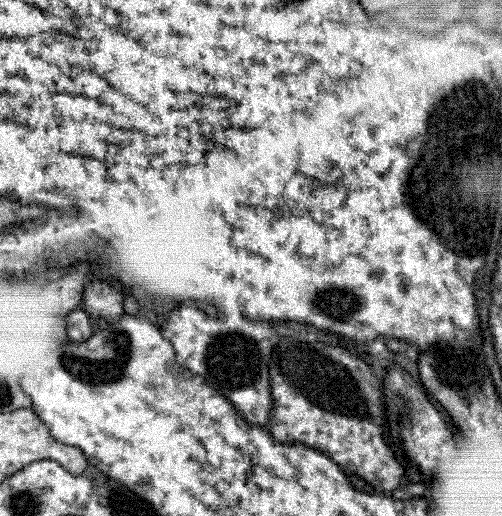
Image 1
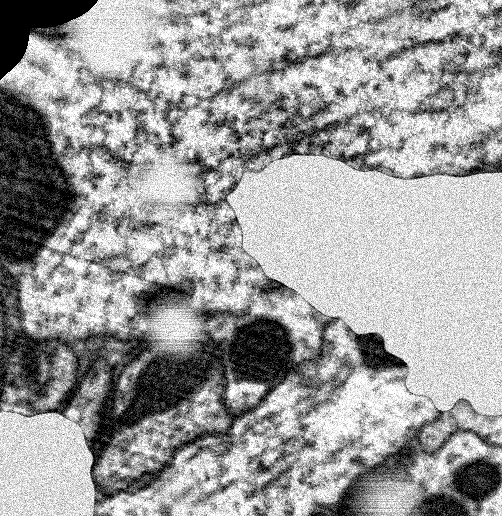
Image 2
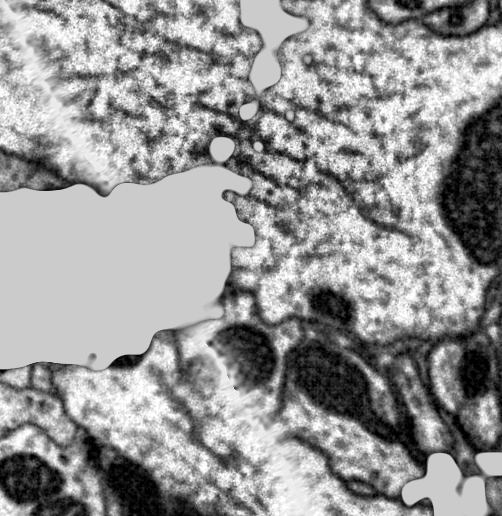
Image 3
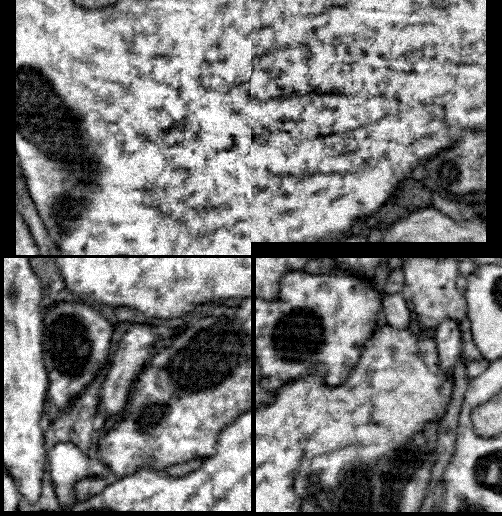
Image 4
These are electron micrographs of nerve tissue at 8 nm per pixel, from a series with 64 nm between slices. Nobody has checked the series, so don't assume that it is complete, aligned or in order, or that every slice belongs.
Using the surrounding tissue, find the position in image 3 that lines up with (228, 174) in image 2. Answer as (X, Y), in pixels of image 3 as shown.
(276, 180)

